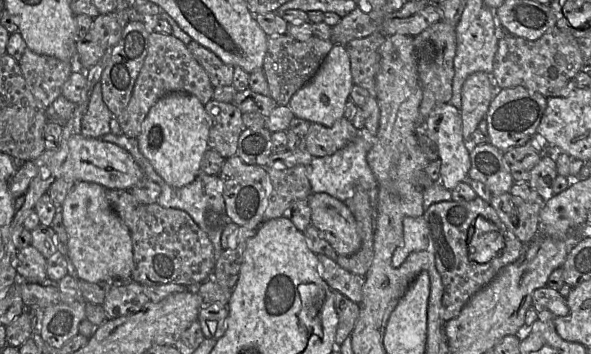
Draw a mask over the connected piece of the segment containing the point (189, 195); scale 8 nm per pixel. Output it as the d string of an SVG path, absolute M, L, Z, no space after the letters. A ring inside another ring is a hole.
M202 171L196 176L193 182L180 188L174 188L165 181L161 182L161 194L157 203L166 208L176 208L187 212L198 226L207 234L217 258L223 251L221 246L221 234L228 223L226 217L226 206L222 192L222 182L218 175L208 175ZM209 214L217 214L220 219L215 222Z

